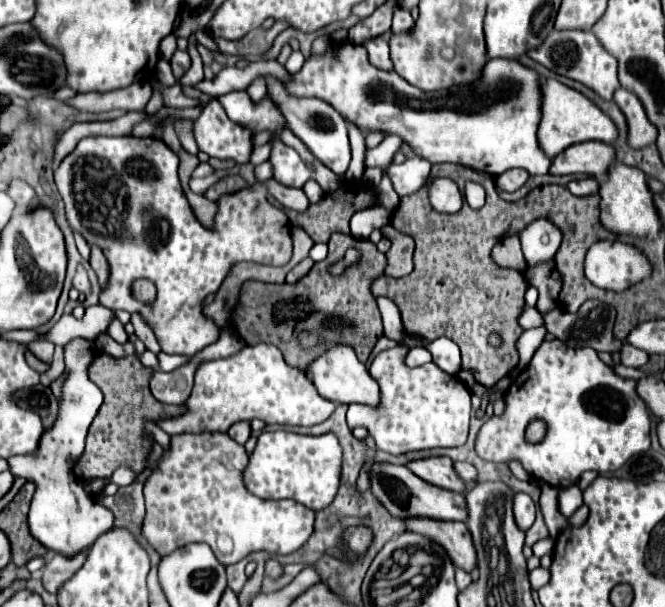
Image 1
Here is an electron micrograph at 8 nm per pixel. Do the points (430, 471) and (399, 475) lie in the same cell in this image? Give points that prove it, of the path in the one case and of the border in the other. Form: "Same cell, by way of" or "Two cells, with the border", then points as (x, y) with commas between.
Two cells, with the border (406, 466), (416, 476), (434, 486), (439, 486), (452, 492), (463, 493)

